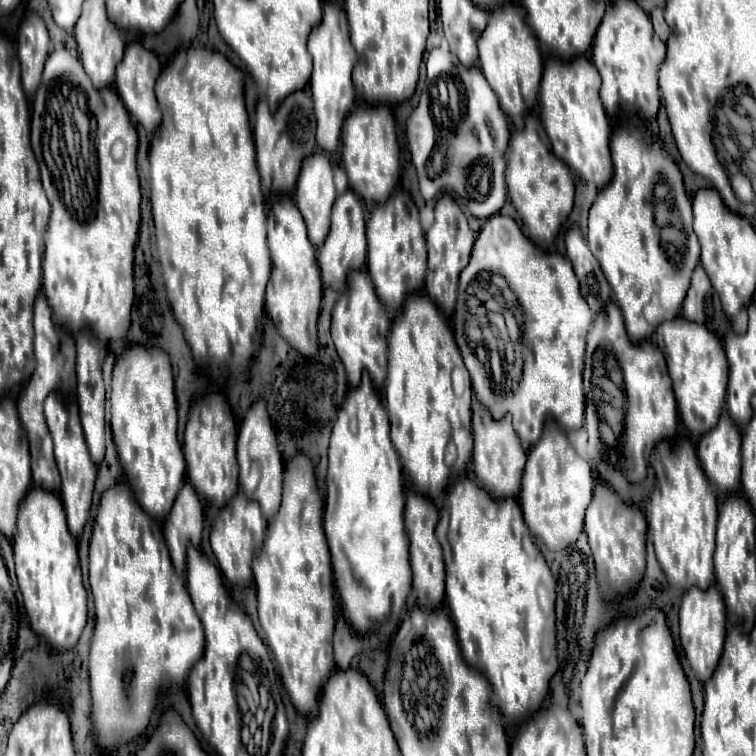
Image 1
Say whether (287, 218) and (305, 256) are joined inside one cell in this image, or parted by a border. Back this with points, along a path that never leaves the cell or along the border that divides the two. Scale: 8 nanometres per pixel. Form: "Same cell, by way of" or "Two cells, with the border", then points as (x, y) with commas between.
Same cell, by way of (306, 255)

